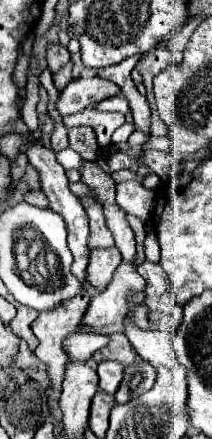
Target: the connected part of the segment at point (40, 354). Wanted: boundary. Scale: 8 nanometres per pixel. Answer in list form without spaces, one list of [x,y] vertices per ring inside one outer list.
[[[83,292],[81,296],[73,298],[73,300],[67,300],[63,302],[61,306],[57,306],[53,312],[45,312],[45,314],[39,314],[37,320],[33,322],[33,334],[37,336],[39,340],[39,346],[35,350],[35,356],[47,366],[47,376],[51,380],[51,402],[53,402],[53,408],[57,410],[59,408],[59,394],[61,394],[61,382],[63,382],[63,374],[65,374],[65,366],[69,362],[67,358],[67,352],[63,350],[63,338],[71,336],[77,332],[77,324],[81,322],[85,310],[89,306],[89,294]]]

